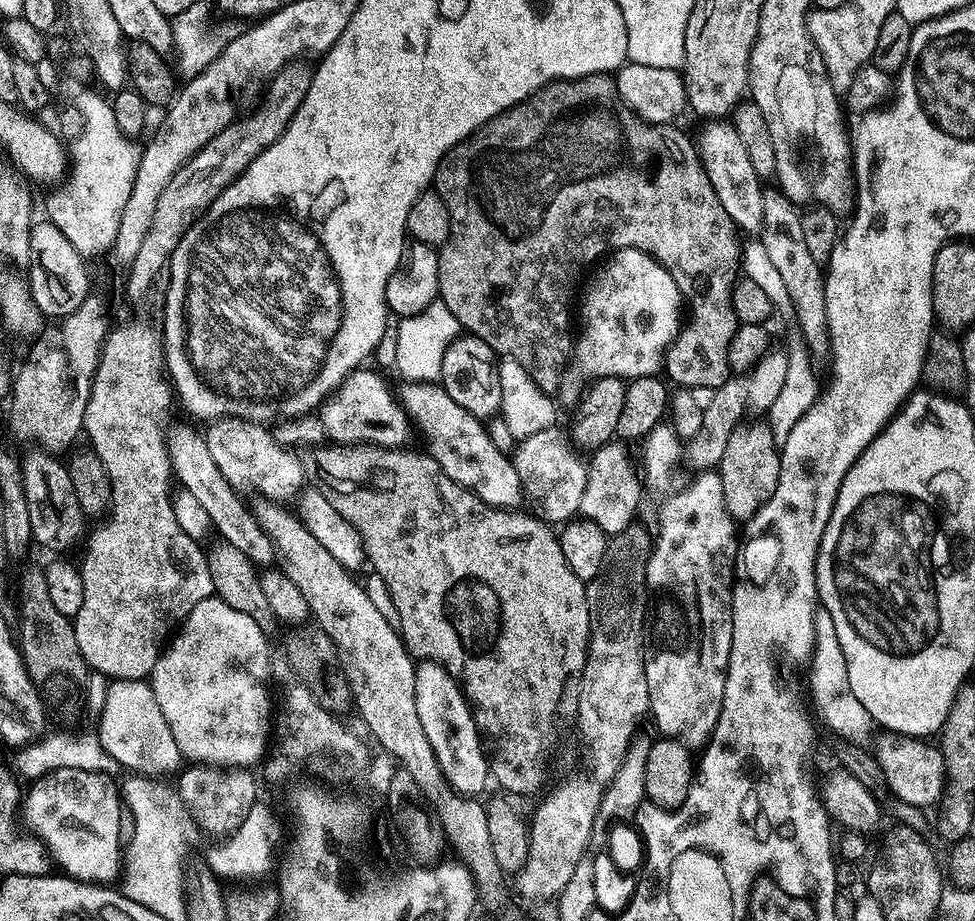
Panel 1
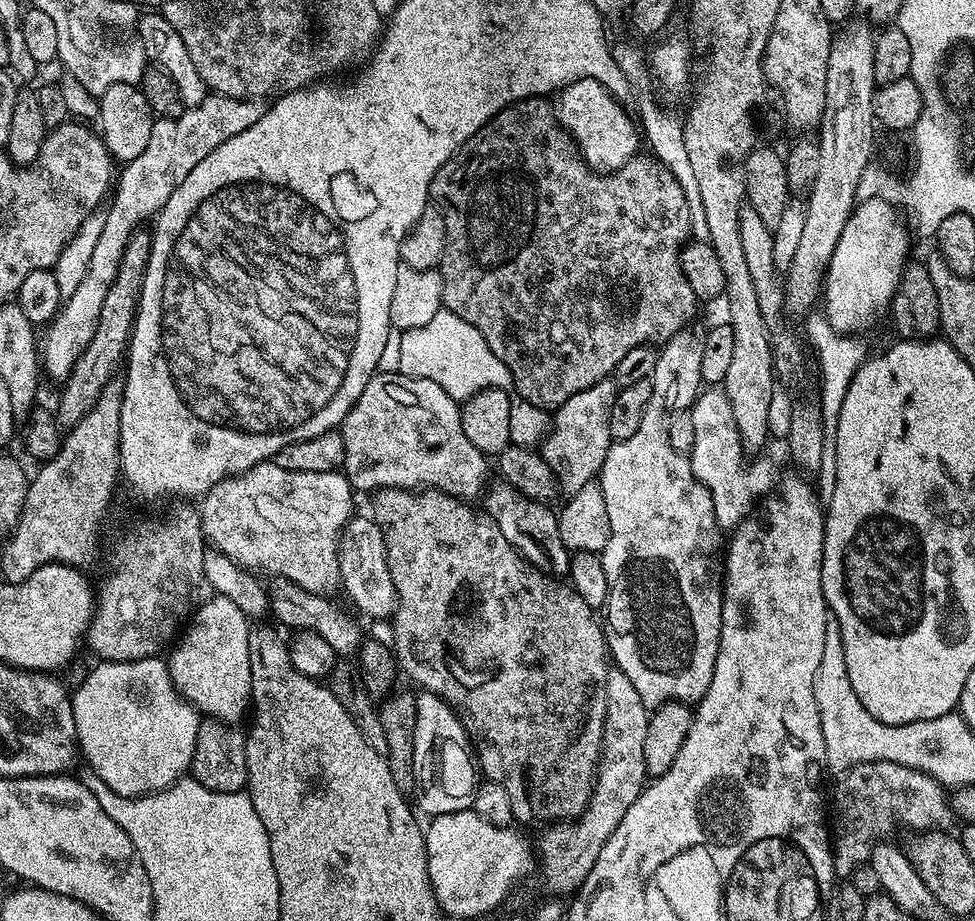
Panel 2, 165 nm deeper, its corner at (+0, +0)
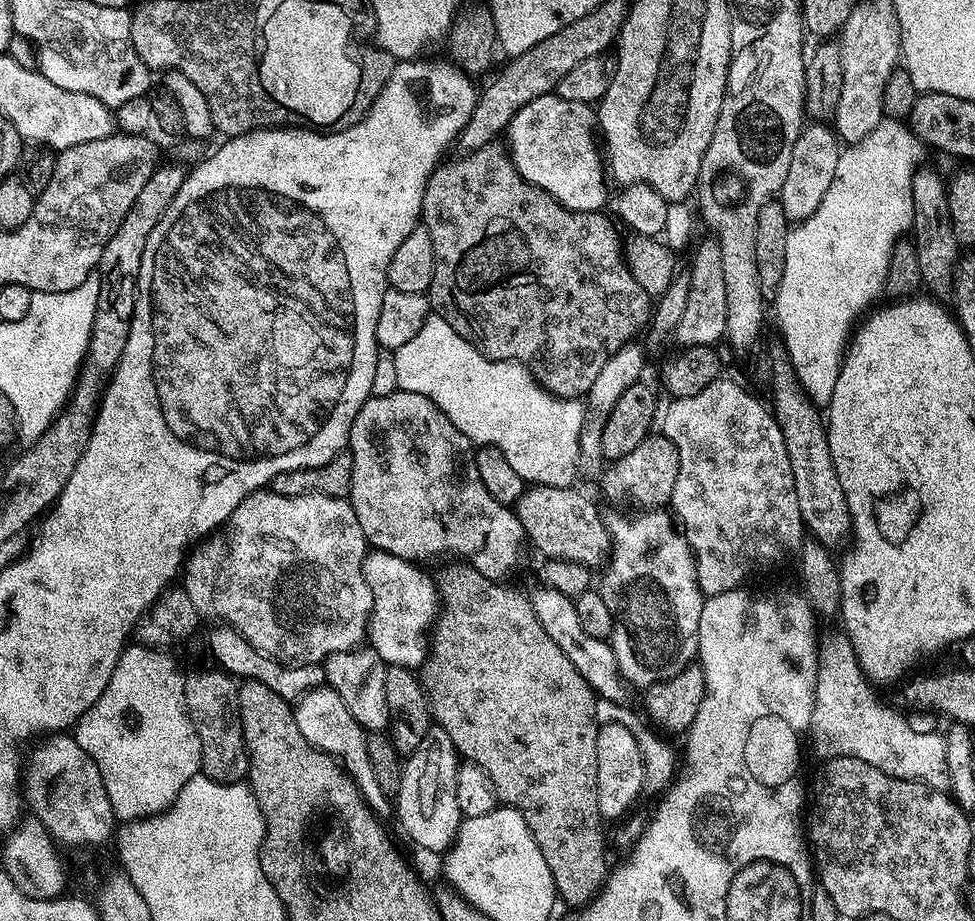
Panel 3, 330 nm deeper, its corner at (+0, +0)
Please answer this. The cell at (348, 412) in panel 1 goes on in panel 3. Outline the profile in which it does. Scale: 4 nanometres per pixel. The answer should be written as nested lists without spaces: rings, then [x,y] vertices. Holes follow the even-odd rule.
[[[399,390],[385,396],[369,396],[368,401],[364,403],[362,410],[358,410],[358,414],[350,426],[347,451],[352,453],[350,503],[358,518],[358,526],[362,526],[365,541],[375,551],[394,554],[398,558],[413,562],[421,562],[420,560],[426,559],[427,556],[440,556],[443,552],[457,552],[460,555],[457,557],[461,561],[471,564],[483,576],[489,576],[491,580],[507,577],[504,575],[516,564],[516,547],[526,538],[522,522],[518,522],[515,511],[509,505],[499,504],[490,494],[490,490],[486,490],[486,486],[482,486],[482,478],[478,478],[478,466],[472,441],[466,438],[466,434],[462,434],[462,430],[458,430],[458,426],[454,426],[454,422],[450,422],[450,418],[446,418],[446,414],[442,414],[442,410],[438,410],[438,406],[434,406],[434,402],[430,402],[430,398],[426,398],[422,394]]]

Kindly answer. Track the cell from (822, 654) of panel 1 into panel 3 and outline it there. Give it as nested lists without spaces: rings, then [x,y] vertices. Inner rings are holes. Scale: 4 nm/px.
[[[843,630],[821,631],[818,636],[816,657],[818,658],[818,674],[816,675],[816,697],[812,711],[810,740],[812,736],[817,750],[822,754],[821,757],[858,758],[862,762],[870,762],[870,766],[878,766],[878,770],[882,770],[886,774],[907,780],[920,780],[937,790],[943,789],[949,783],[944,736],[940,732],[939,734],[919,732],[918,729],[911,728],[894,709],[887,708],[872,693],[873,685],[860,668],[858,658],[854,654],[854,646]]]

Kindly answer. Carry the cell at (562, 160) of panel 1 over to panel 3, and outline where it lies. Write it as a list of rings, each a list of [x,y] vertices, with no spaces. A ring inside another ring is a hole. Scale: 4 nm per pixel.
[[[493,142],[481,148],[471,149],[461,160],[453,164],[441,163],[424,187],[424,197],[420,207],[423,227],[430,230],[430,242],[434,242],[436,265],[434,278],[428,287],[427,298],[431,311],[442,317],[462,338],[466,338],[477,350],[489,360],[512,360],[531,372],[536,383],[545,392],[559,396],[562,400],[574,400],[587,397],[590,386],[594,386],[594,378],[598,378],[598,370],[606,366],[609,358],[620,348],[631,345],[636,331],[643,329],[650,319],[650,298],[642,286],[632,279],[632,274],[622,255],[621,229],[614,223],[611,215],[604,216],[599,212],[575,212],[564,208],[546,190],[534,184],[528,184],[520,176],[520,171],[512,161],[509,149],[503,143]]]

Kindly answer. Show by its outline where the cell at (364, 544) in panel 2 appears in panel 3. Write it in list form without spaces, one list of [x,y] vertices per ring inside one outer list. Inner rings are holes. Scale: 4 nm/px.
[[[375,550],[364,557],[362,574],[372,595],[372,614],[368,617],[366,640],[388,666],[413,670],[423,665],[426,633],[438,612],[438,593],[433,579],[419,572],[417,565],[394,554]]]

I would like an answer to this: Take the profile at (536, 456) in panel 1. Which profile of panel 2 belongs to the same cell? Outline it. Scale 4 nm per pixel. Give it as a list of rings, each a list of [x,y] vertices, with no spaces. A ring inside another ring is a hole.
[[[612,378],[600,380],[555,409],[542,441],[542,455],[561,493],[571,494],[582,490],[582,486],[593,483],[599,477],[600,467],[606,462],[606,454],[614,443],[608,425],[608,410],[616,401],[617,391]]]

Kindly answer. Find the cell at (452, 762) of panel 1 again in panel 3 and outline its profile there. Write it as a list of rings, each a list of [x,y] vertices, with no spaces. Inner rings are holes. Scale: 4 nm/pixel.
[[[429,726],[418,750],[403,761],[400,788],[394,797],[394,812],[404,832],[420,848],[440,852],[452,847],[460,831],[461,815],[458,810],[458,753],[450,742],[446,730]]]

